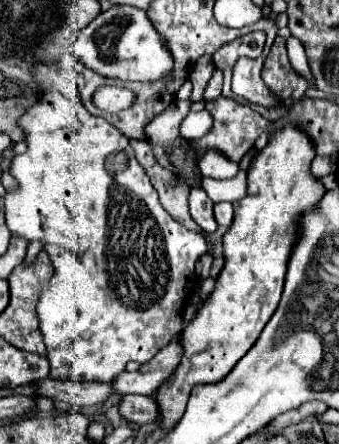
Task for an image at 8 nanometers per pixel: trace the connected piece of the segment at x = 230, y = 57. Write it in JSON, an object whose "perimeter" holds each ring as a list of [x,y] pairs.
{"perimeter":[[[237,38],[235,42],[227,42],[223,44],[215,54],[213,54],[213,62],[215,62],[215,68],[219,68],[225,76],[225,82],[223,82],[223,96],[225,98],[233,98],[233,100],[241,100],[233,94],[231,90],[231,68],[237,60],[237,56],[241,54],[241,38]]]}

